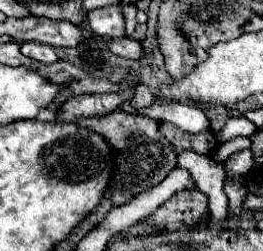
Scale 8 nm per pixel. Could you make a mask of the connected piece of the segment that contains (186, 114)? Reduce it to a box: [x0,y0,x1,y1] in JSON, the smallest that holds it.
[121,100,213,134]

